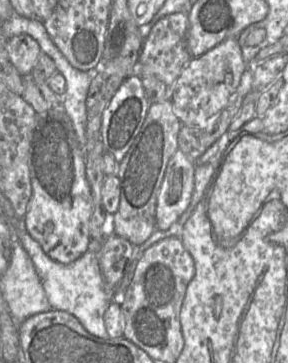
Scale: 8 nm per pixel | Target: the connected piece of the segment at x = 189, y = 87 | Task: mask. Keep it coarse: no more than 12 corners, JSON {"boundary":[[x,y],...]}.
{"boundary":[[237,37],[192,58],[169,87],[182,125],[204,127],[247,67]]}

